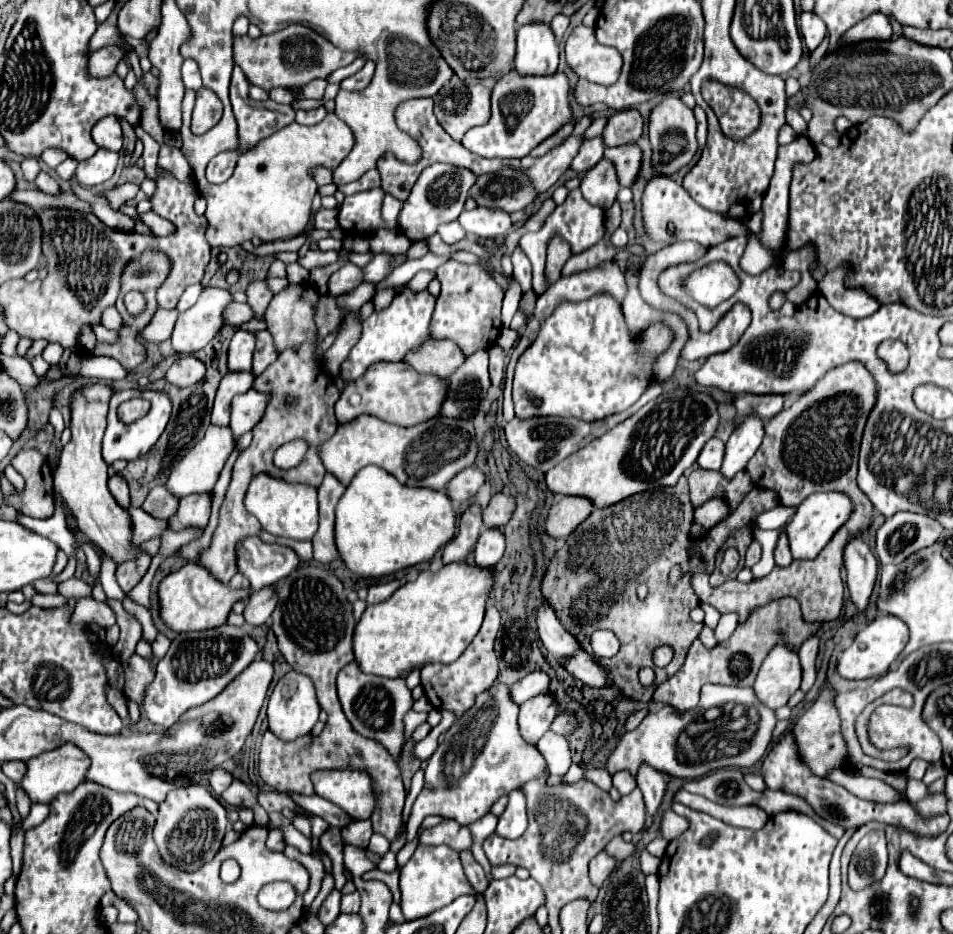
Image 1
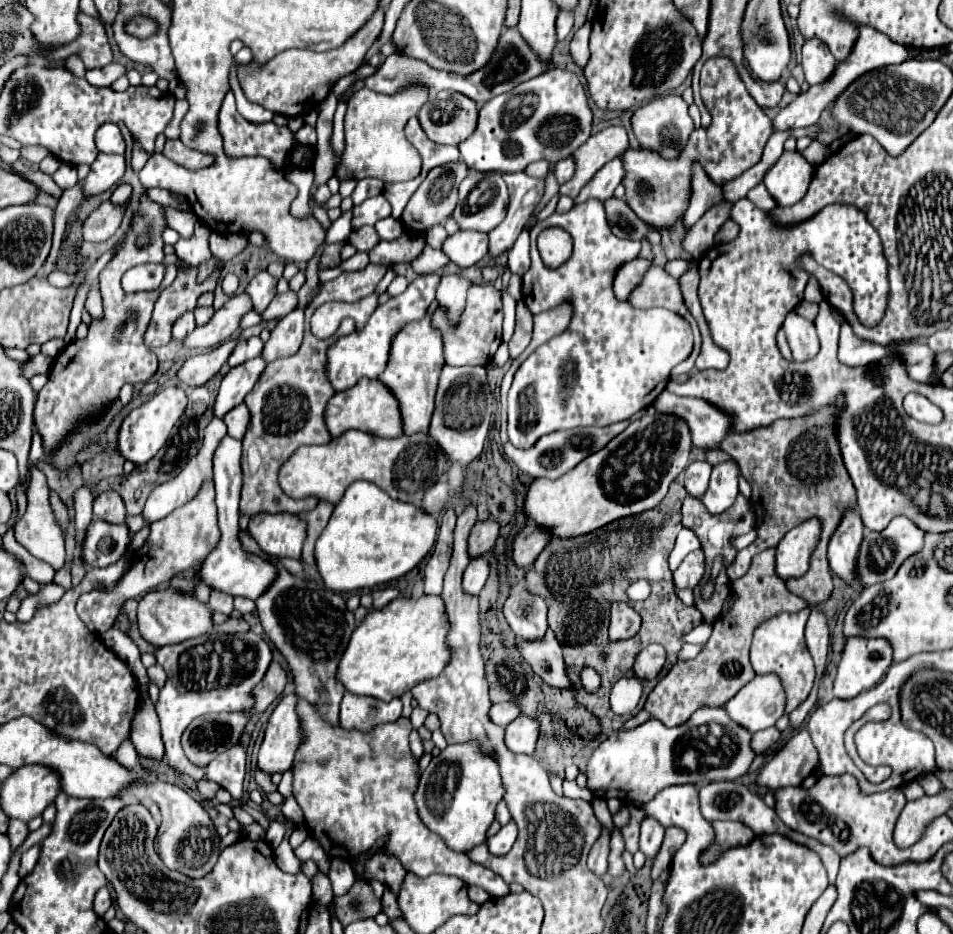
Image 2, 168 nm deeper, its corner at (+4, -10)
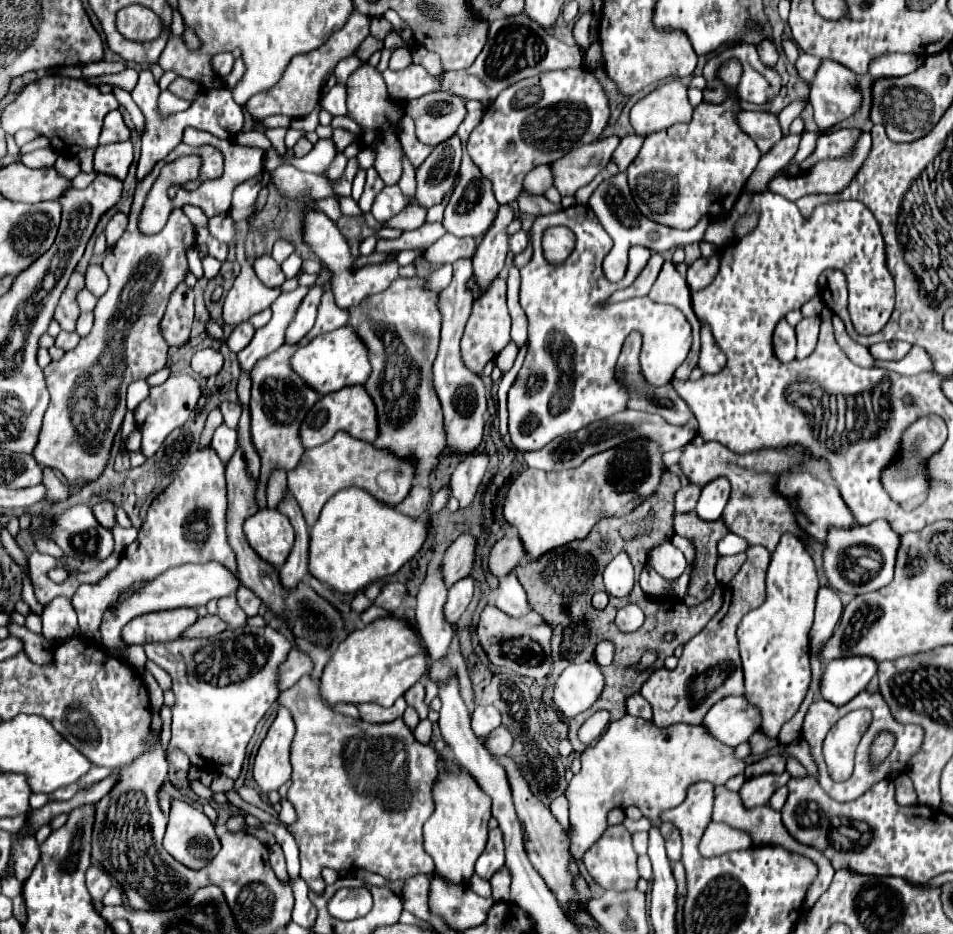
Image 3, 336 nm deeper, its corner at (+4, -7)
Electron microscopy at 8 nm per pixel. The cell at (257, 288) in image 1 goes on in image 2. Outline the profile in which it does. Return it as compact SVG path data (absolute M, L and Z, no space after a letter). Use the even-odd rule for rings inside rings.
M266 270L258 272L250 280L250 284L246 286L246 292L252 298L256 312L264 312L266 310L266 306L270 304L270 300L276 296L276 284L278 284L278 278L274 278Z

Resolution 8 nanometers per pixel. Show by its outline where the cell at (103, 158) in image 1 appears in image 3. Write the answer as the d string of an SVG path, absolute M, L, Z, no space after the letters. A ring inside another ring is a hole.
M132 143L100 145L94 153L94 173L104 173L116 179L124 179L132 165Z

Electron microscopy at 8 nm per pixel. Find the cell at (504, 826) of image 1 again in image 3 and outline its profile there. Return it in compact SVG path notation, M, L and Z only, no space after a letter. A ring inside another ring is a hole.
M492 829L488 833L488 843L484 853L476 861L476 873L482 879L490 879L504 865L504 835L500 829Z

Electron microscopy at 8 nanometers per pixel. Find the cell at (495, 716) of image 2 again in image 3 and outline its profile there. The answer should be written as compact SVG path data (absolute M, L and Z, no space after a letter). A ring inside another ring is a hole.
M476 707L472 715L472 727L478 737L486 737L498 725L502 725L502 715L496 707Z

